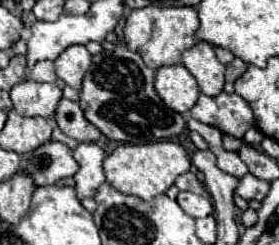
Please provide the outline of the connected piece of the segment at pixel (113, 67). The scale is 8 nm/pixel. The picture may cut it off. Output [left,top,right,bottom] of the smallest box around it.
[80,44,186,144]

